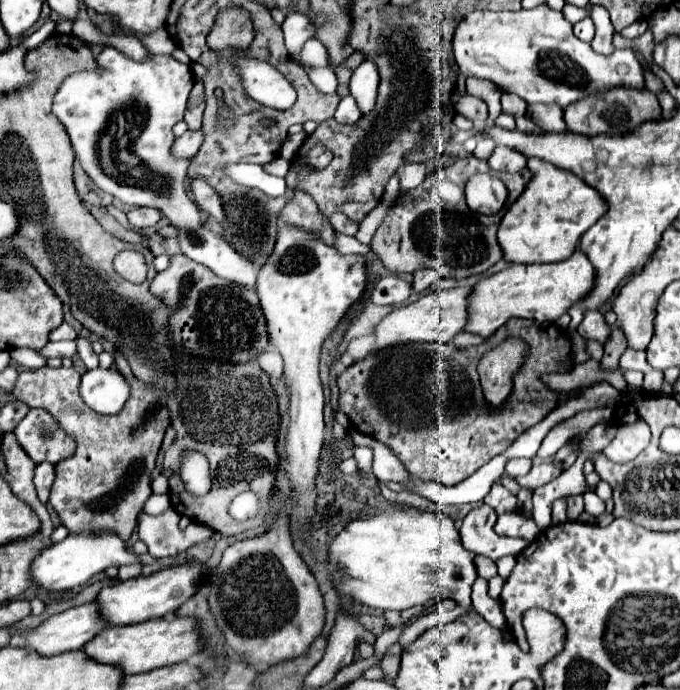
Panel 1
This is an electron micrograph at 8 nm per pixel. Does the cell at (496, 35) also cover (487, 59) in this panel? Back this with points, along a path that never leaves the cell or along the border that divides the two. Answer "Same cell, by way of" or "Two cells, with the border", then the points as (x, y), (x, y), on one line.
Same cell, by way of (478, 56)

